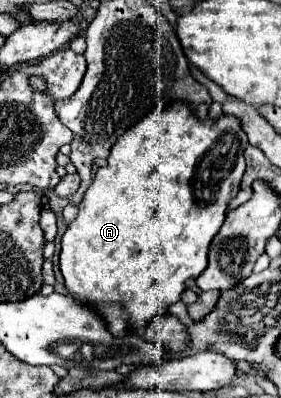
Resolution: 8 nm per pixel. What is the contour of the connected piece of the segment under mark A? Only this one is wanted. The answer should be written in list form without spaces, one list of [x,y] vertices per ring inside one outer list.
[[[175,101],[167,109],[151,111],[147,117],[139,119],[123,135],[117,137],[117,141],[111,147],[111,153],[109,153],[109,159],[107,159],[107,167],[101,167],[101,169],[95,171],[89,189],[83,193],[83,199],[79,203],[79,213],[69,223],[69,227],[67,227],[67,231],[65,231],[63,239],[61,239],[61,253],[59,253],[61,273],[63,273],[63,279],[65,279],[67,291],[73,297],[93,305],[101,313],[101,317],[105,317],[105,323],[107,323],[107,327],[111,329],[113,335],[123,335],[127,329],[135,331],[139,327],[145,327],[147,321],[151,321],[151,317],[167,311],[169,305],[177,303],[181,293],[183,293],[183,289],[185,289],[185,283],[189,279],[199,277],[199,273],[207,267],[209,245],[211,245],[215,233],[221,229],[221,225],[225,221],[227,205],[237,195],[241,177],[245,173],[245,159],[243,159],[245,147],[247,147],[247,135],[245,135],[243,127],[241,127],[241,121],[237,117],[221,115],[219,119],[211,119],[211,117],[197,119],[195,113],[191,111],[189,103],[185,103],[185,101]]]

